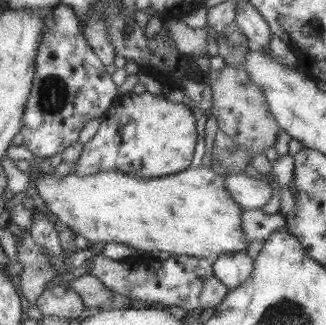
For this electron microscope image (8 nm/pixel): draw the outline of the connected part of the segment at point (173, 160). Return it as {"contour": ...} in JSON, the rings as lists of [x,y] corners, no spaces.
{"contour":[[[123,91],[121,95],[114,98],[103,118],[97,133],[83,145],[82,153],[77,159],[73,171],[79,176],[118,170],[139,178],[157,178],[178,173],[190,167],[196,137],[198,137],[195,118],[189,108],[172,102],[166,94],[158,95],[147,91],[136,94],[133,91]]]}

